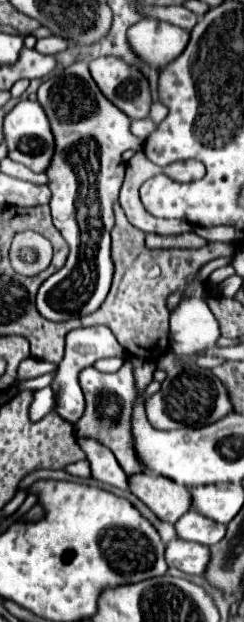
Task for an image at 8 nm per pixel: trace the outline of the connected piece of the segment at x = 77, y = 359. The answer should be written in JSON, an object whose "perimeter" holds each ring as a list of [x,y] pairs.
{"perimeter":[[[84,327],[84,329],[74,329],[66,335],[66,353],[56,369],[56,379],[52,383],[56,387],[56,411],[60,417],[64,417],[70,423],[76,423],[84,413],[84,395],[78,385],[78,373],[84,367],[94,365],[94,361],[98,361],[98,359],[116,356],[126,357],[126,351],[114,339],[112,331],[108,327]]]}

